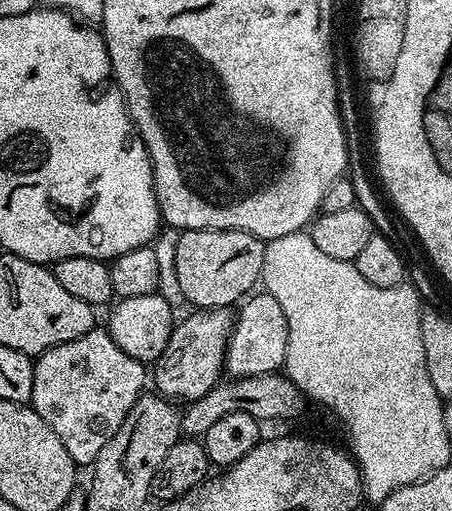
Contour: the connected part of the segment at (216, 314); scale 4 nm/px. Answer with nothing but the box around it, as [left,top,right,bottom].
[153,308,236,403]

